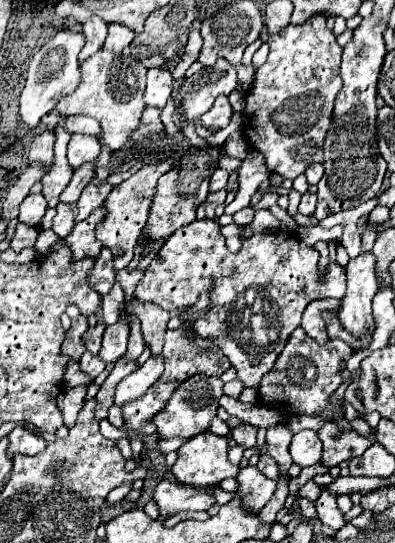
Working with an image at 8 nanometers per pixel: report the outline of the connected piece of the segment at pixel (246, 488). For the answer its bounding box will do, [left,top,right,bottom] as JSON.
[236,465,276,513]

